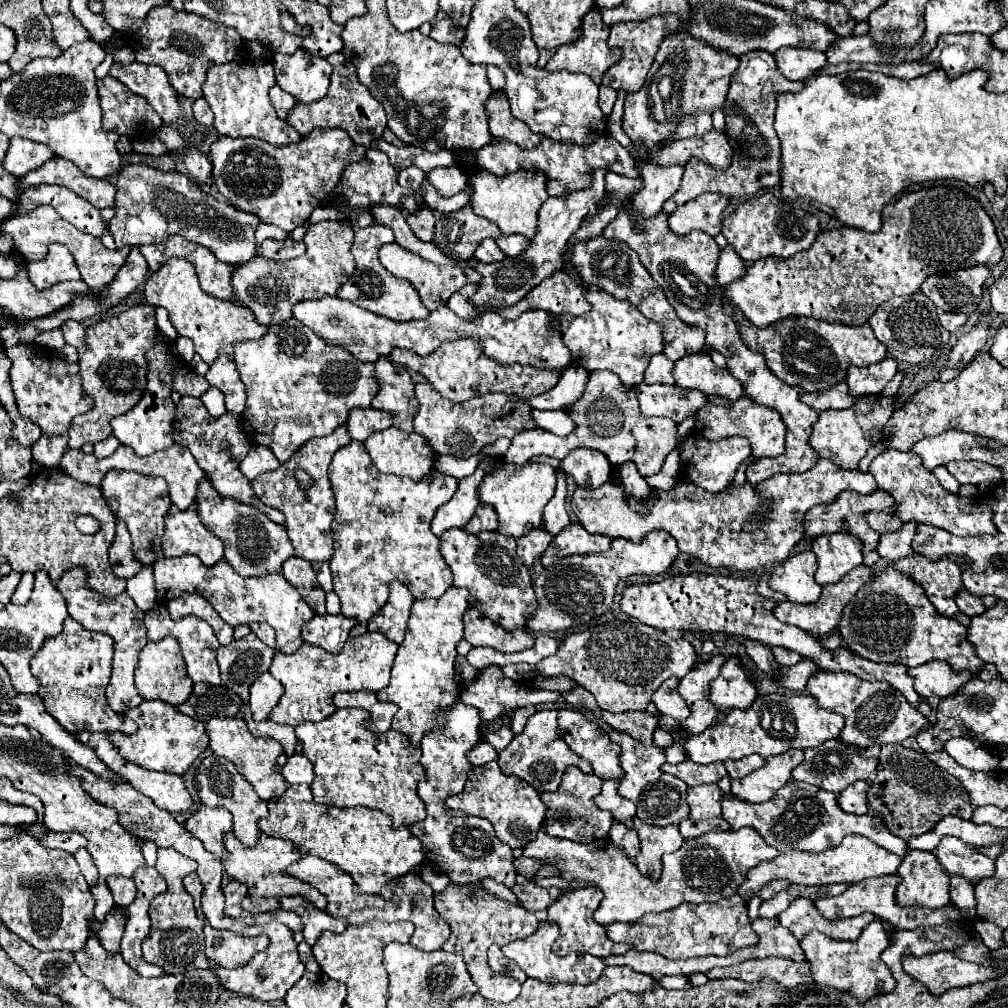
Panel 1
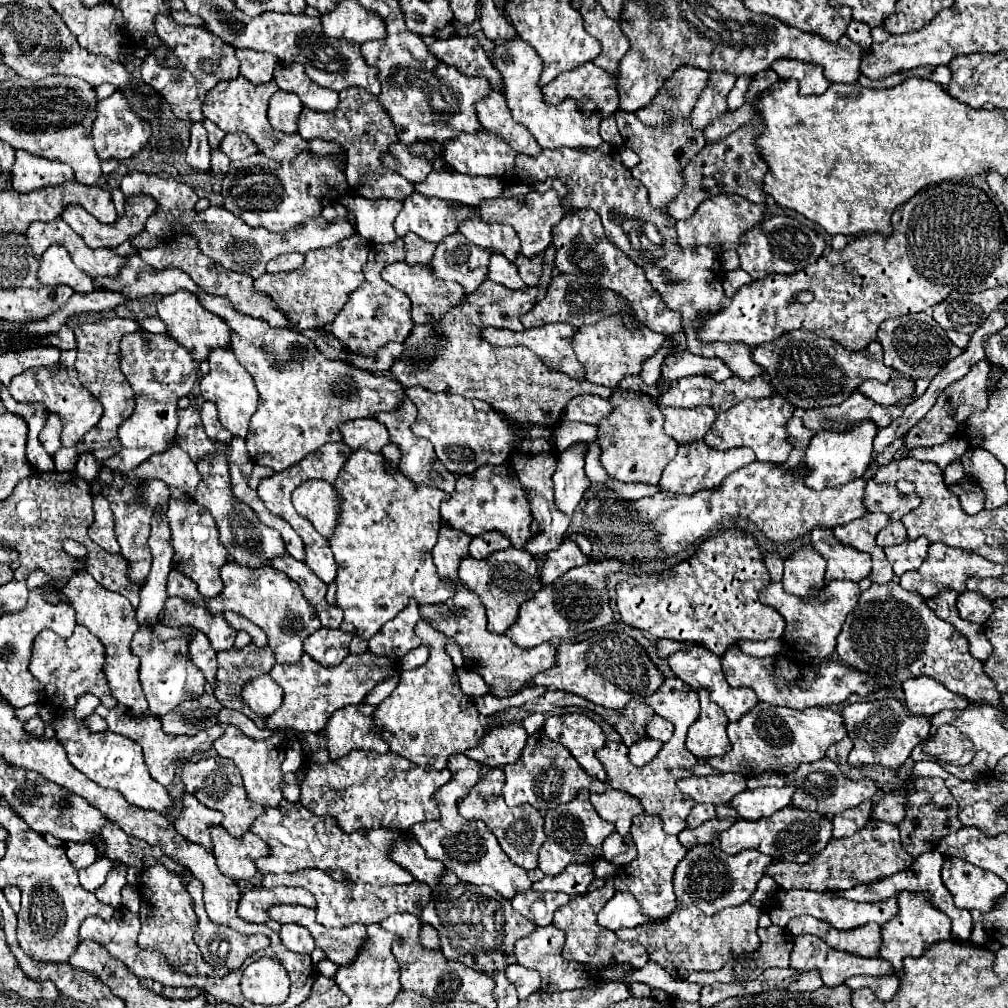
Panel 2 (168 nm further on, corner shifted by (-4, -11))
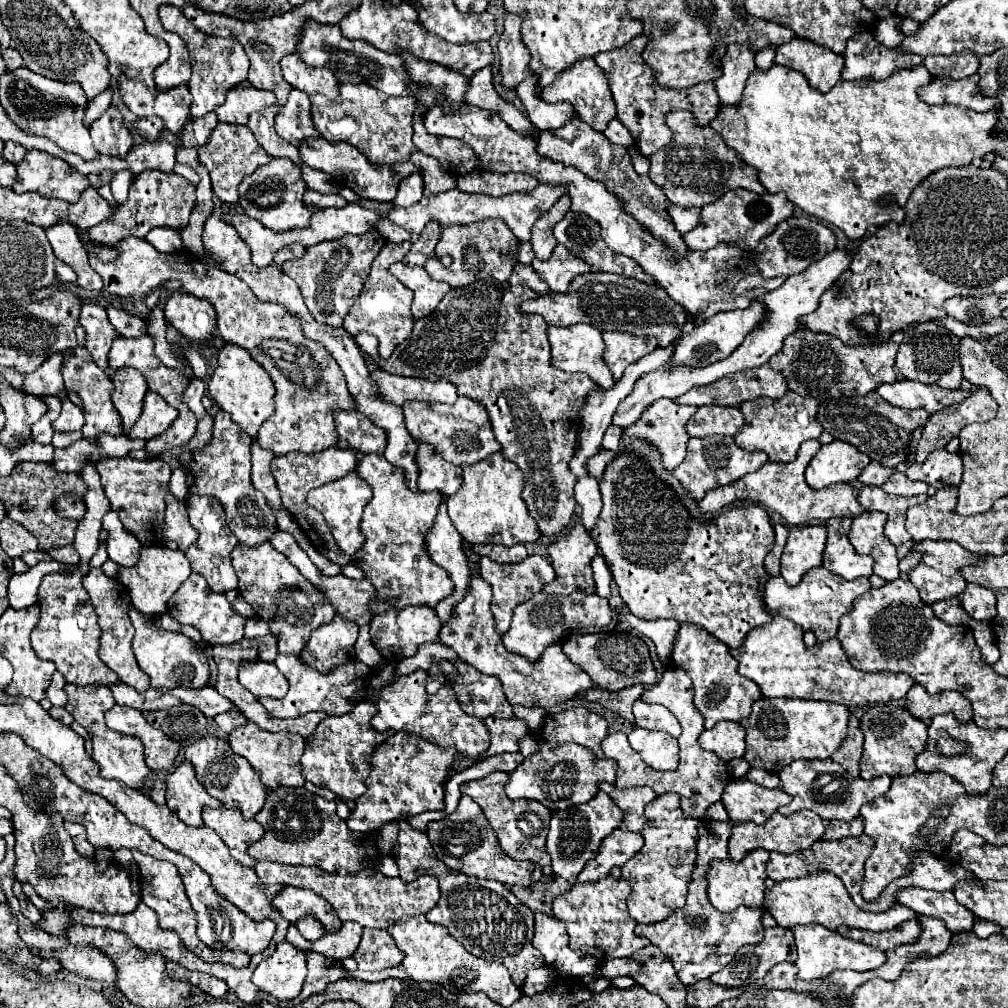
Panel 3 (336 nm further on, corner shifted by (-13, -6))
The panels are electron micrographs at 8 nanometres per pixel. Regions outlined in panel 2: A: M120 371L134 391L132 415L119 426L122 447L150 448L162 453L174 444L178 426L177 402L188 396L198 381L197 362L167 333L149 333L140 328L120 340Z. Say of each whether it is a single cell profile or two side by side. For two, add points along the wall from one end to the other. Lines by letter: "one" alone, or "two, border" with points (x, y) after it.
A: one

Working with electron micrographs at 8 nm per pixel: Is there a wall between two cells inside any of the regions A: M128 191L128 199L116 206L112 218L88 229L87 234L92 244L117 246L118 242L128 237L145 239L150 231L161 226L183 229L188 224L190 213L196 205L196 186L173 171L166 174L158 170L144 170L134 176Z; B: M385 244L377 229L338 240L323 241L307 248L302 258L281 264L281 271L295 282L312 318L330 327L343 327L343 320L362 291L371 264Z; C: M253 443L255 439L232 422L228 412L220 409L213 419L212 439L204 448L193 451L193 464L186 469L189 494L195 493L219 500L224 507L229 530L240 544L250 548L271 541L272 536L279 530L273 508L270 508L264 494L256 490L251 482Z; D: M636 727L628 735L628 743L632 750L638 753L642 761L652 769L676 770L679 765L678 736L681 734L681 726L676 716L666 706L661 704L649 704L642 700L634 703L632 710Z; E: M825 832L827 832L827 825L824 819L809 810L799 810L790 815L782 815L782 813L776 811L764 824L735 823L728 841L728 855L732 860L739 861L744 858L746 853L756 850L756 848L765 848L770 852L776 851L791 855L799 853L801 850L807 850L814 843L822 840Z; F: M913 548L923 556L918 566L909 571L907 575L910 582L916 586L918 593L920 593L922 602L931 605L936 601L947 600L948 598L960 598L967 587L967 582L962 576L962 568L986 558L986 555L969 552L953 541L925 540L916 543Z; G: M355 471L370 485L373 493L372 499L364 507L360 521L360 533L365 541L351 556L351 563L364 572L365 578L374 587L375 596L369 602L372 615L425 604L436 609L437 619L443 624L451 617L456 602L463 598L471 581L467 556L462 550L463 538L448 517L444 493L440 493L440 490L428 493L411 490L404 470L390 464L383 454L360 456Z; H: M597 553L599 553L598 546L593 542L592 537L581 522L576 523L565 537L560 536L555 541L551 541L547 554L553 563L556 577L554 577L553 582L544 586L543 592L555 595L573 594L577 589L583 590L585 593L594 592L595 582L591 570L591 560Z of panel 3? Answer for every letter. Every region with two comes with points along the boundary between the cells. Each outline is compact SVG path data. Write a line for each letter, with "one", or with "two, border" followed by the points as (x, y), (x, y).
A: one
B: one
C: one
D: two, border (636, 727), (660, 730), (676, 739)
E: one
F: one
G: two, border (444, 503), (439, 506), (426, 534), (426, 551), (447, 572), (452, 592), (435, 607)
H: one

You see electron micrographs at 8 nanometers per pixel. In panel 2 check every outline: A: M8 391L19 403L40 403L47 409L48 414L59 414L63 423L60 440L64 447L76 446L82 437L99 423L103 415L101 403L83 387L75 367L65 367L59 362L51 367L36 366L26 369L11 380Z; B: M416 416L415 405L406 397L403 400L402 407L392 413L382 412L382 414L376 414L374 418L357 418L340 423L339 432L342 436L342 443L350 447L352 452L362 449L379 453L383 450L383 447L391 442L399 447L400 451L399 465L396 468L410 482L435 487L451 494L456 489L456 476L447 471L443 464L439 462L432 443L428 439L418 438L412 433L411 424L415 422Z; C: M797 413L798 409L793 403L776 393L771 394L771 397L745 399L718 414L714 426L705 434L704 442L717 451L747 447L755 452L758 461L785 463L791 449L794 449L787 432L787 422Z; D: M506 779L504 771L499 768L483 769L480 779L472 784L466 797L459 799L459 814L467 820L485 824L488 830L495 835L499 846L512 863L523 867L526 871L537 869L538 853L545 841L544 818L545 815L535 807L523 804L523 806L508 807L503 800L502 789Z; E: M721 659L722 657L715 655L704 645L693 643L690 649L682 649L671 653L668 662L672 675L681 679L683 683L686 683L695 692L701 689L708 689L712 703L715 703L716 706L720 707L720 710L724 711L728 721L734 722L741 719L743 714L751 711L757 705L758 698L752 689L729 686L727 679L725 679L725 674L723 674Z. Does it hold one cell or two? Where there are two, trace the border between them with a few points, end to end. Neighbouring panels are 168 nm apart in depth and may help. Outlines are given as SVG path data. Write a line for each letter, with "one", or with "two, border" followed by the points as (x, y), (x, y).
A: one
B: two, border (375, 416), (387, 430), (390, 441)
C: one
D: one
E: one

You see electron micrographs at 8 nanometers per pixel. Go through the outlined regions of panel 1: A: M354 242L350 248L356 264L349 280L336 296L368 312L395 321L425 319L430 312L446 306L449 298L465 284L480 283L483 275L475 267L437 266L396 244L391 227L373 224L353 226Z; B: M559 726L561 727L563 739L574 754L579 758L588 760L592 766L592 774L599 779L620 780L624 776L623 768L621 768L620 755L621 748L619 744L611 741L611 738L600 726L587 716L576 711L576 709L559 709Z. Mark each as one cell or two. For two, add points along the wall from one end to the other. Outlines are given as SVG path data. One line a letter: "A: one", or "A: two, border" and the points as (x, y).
A: two, border (393, 241), (385, 242), (377, 250), (378, 259), (394, 275), (406, 279), (430, 311)
B: one

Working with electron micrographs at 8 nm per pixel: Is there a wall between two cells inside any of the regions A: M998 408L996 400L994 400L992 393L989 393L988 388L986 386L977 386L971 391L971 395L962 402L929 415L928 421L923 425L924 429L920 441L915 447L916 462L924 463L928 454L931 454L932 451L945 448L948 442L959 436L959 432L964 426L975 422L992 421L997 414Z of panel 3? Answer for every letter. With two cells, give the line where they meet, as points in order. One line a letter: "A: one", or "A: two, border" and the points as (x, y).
A: one

